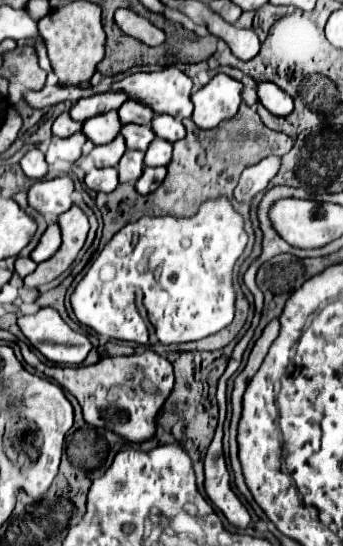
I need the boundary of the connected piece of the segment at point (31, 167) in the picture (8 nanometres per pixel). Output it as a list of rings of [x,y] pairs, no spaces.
[[[31,148],[23,158],[21,158],[21,168],[25,172],[25,176],[33,178],[33,180],[39,180],[47,174],[47,162],[45,162],[45,156],[41,150],[37,148]]]

